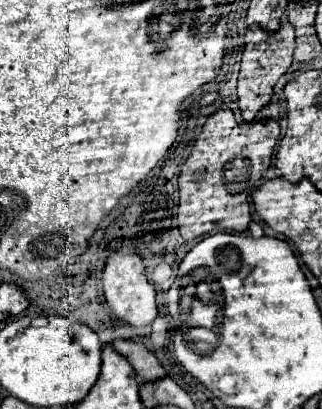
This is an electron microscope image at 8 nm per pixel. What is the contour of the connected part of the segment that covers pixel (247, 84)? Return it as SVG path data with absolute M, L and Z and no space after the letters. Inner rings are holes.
M282 18L282 26L276 34L268 34L258 26L248 28L244 36L244 54L240 62L240 76L238 76L238 106L242 110L244 122L252 122L256 114L270 104L272 100L272 88L280 80L282 74L288 72L292 64L292 52L294 52L294 28L288 22L288 18Z

